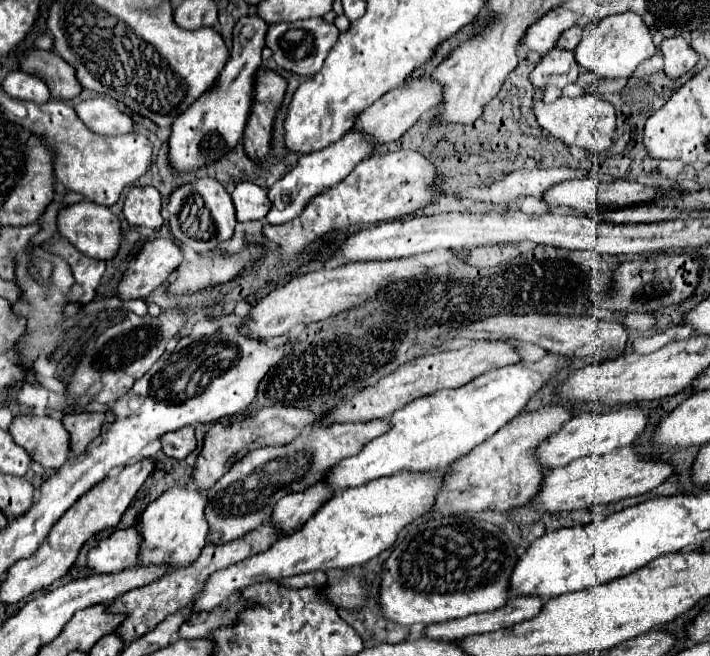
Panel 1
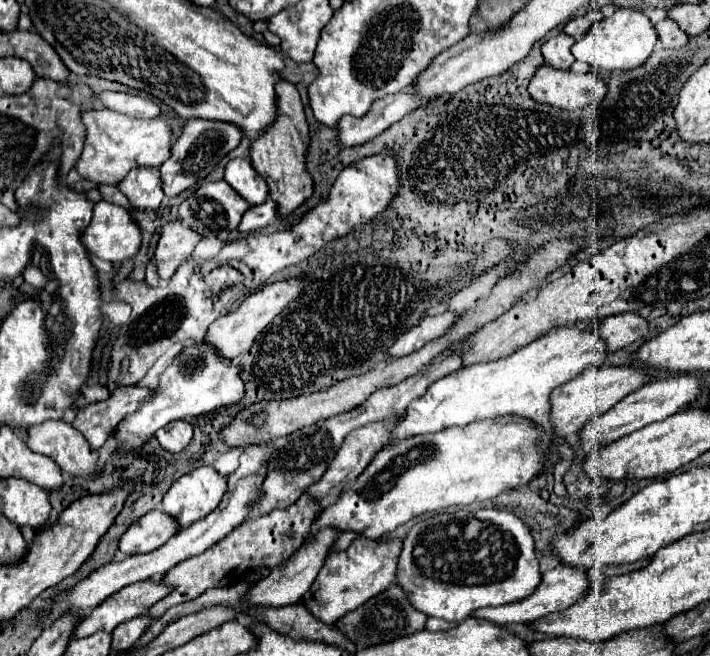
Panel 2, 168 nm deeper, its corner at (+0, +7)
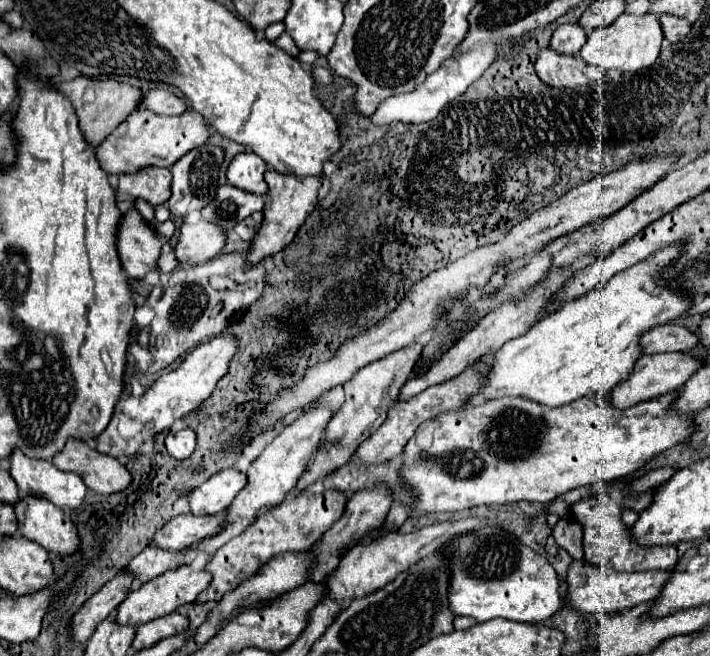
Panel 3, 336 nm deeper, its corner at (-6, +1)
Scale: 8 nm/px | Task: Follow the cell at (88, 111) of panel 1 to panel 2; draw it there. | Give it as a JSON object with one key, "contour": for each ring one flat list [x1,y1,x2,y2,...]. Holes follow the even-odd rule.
{"contour":[[103,91,103,93,99,93,97,99,103,107,109,107,113,111,121,111,121,113,135,117,135,119,151,119,151,117,161,115,161,107,155,105,153,101,145,99,145,97,137,97,137,95,129,95,129,93]]}

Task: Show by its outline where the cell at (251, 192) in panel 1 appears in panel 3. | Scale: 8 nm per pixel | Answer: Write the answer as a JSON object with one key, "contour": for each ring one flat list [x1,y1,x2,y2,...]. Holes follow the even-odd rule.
{"contour":[[239,153,227,169,227,183,247,193,265,195,267,193,267,183,263,179,265,171,267,171,265,161,259,155]]}

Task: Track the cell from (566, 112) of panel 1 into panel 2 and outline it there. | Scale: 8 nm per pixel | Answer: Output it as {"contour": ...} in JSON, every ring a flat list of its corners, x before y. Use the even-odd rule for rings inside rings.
{"contour":[[541,65,531,83,529,83,529,93,533,95,533,99,541,101,541,103,549,103,557,109,567,109,567,111,573,111,573,109,587,109,589,108,593,115,597,115,597,109,601,107,601,101,607,93,607,85,605,81,595,75,595,73,571,73,569,69,567,71,559,71,551,65]]}

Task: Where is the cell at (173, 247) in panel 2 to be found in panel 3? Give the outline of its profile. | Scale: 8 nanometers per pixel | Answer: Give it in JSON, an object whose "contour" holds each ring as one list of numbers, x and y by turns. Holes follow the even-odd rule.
{"contour":[[207,221,183,223,179,229,179,241,175,245,177,261,185,265,197,265,213,259,225,247,225,233]]}

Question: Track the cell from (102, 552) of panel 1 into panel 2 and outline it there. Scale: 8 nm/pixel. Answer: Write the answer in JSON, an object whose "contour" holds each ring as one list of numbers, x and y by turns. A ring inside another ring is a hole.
{"contour":[[161,509,149,511,139,521,135,521,121,537,119,551,125,555,149,553,161,547,163,543,167,543,177,531,179,531,179,525,171,515,163,513]]}

